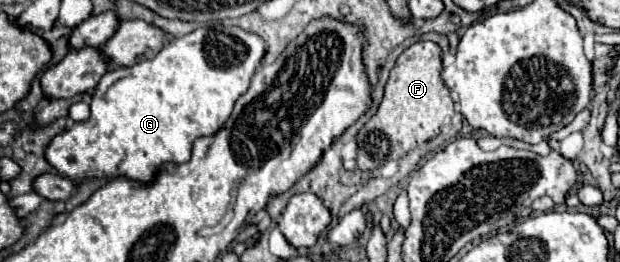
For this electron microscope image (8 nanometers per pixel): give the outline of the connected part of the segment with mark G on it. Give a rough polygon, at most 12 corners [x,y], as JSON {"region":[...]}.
{"region":[[221,23],[105,73],[45,157],[151,183],[221,129],[265,41]]}

